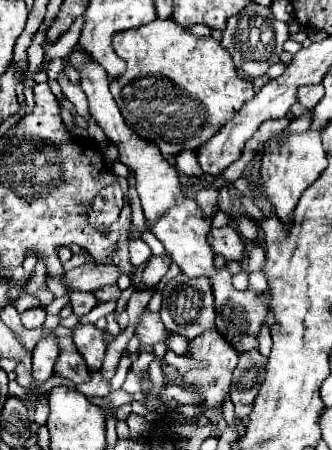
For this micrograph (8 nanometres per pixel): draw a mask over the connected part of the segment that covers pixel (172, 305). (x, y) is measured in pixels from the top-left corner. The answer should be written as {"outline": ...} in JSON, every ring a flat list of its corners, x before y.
{"outline":[[179,274,177,278,169,280,163,290,163,306,161,306,161,320,163,324,193,340,197,334,215,326,215,310,213,310,213,288,205,278,185,278]]}

